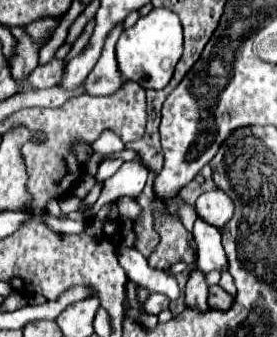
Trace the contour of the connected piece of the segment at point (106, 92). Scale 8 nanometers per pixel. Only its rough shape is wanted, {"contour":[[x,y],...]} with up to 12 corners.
{"contour":[[116,24],[106,36],[102,56],[84,82],[86,94],[110,96],[126,82],[114,46],[124,30]]}

